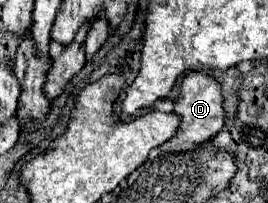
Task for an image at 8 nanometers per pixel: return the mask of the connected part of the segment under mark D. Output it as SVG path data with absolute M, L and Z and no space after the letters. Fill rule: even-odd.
M189 72L181 82L181 92L175 100L173 114L179 116L179 128L175 136L161 146L163 152L187 152L193 150L195 146L209 142L223 126L223 96L217 80L201 72Z

